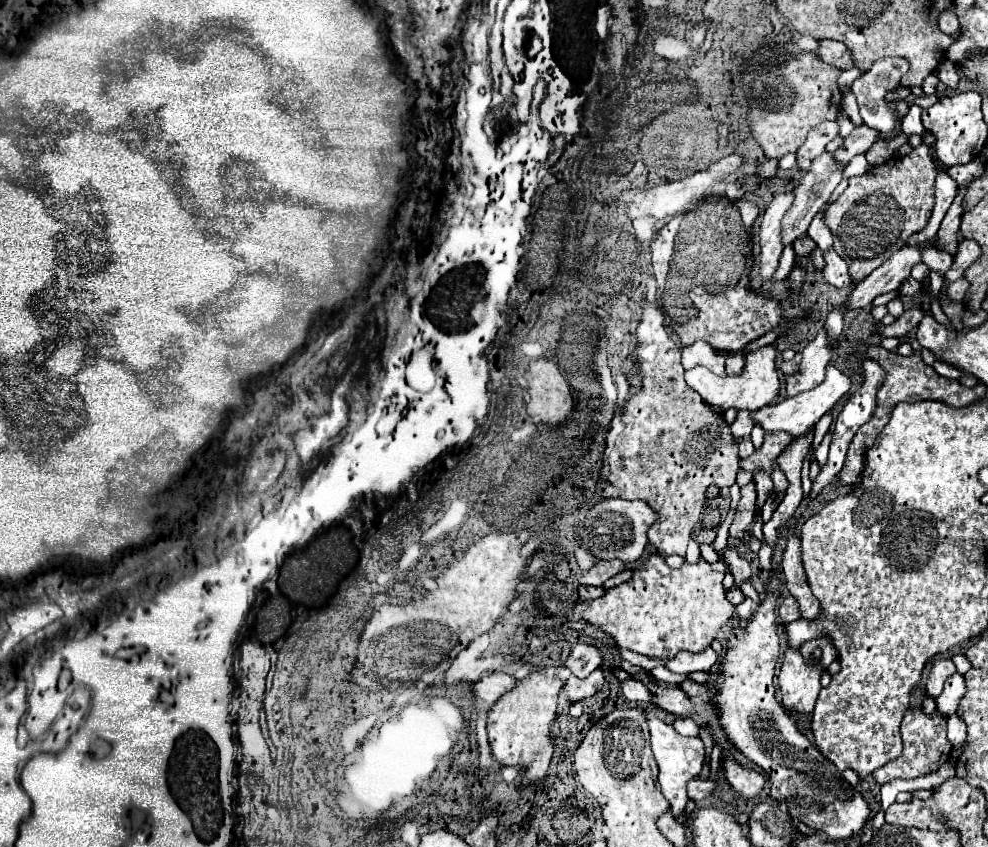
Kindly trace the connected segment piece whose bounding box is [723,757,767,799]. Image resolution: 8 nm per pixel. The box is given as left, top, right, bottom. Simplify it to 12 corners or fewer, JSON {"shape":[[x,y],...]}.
{"shape":[[723,759],[731,787],[747,799],[767,783],[763,773]]}

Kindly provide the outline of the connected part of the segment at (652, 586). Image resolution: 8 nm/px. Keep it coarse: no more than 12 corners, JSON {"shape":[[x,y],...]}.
{"shape":[[651,555],[581,617],[621,649],[699,653],[735,611],[727,567]]}

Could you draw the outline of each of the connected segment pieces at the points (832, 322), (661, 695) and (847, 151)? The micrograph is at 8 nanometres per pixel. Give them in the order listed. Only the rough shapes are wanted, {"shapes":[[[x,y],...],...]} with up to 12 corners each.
{"shapes":[[[841,304],[827,317],[824,327],[831,344],[842,333],[846,306]],[[647,671],[643,681],[655,695],[653,703],[679,717],[693,715],[693,703],[681,687],[653,687]],[[859,125],[835,151],[847,165],[853,155],[867,151],[879,137],[869,125]]]}

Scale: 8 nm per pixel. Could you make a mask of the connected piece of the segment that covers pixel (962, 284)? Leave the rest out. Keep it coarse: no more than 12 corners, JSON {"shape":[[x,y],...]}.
{"shape":[[963,279],[949,285],[947,293],[951,299],[965,297],[969,281]]}

